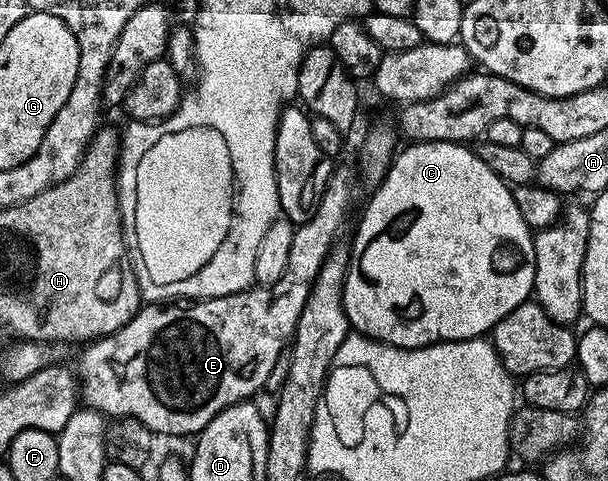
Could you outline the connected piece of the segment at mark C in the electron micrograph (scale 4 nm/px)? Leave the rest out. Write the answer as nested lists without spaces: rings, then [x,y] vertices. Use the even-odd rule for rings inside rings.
[[[412,142],[391,160],[387,176],[370,195],[355,231],[355,243],[350,244],[351,264],[343,290],[347,319],[358,334],[405,349],[452,339],[477,339],[532,298],[533,228],[521,217],[514,190],[470,146]]]

